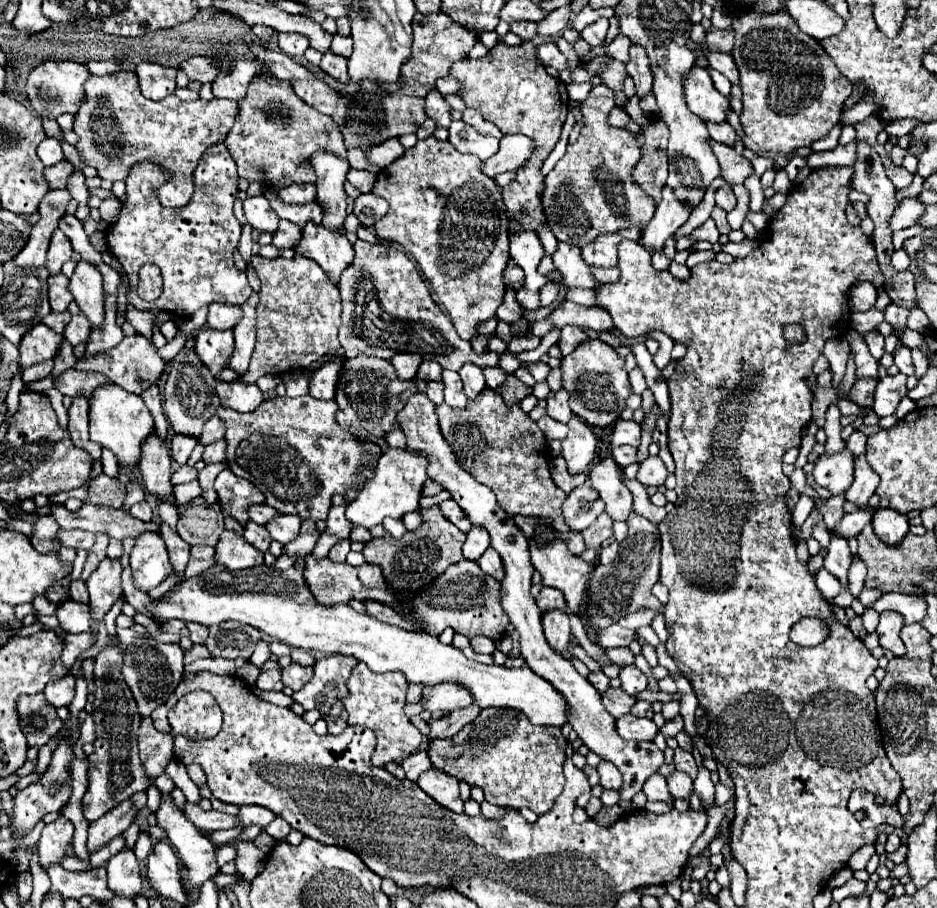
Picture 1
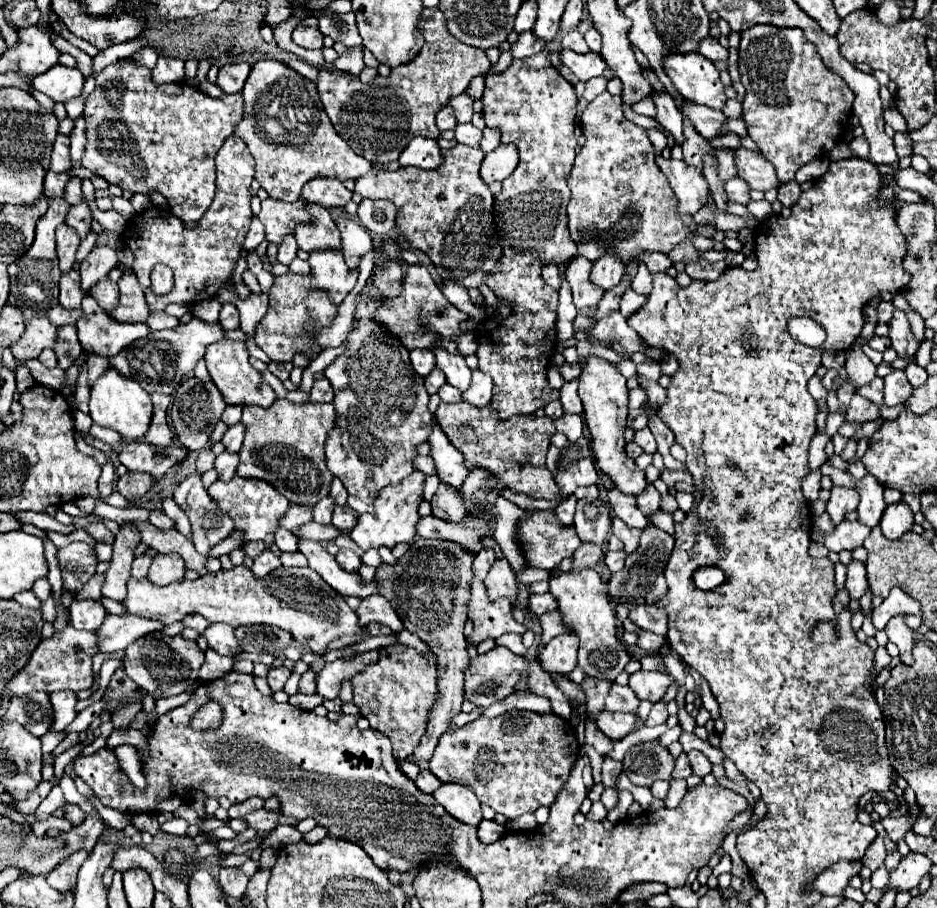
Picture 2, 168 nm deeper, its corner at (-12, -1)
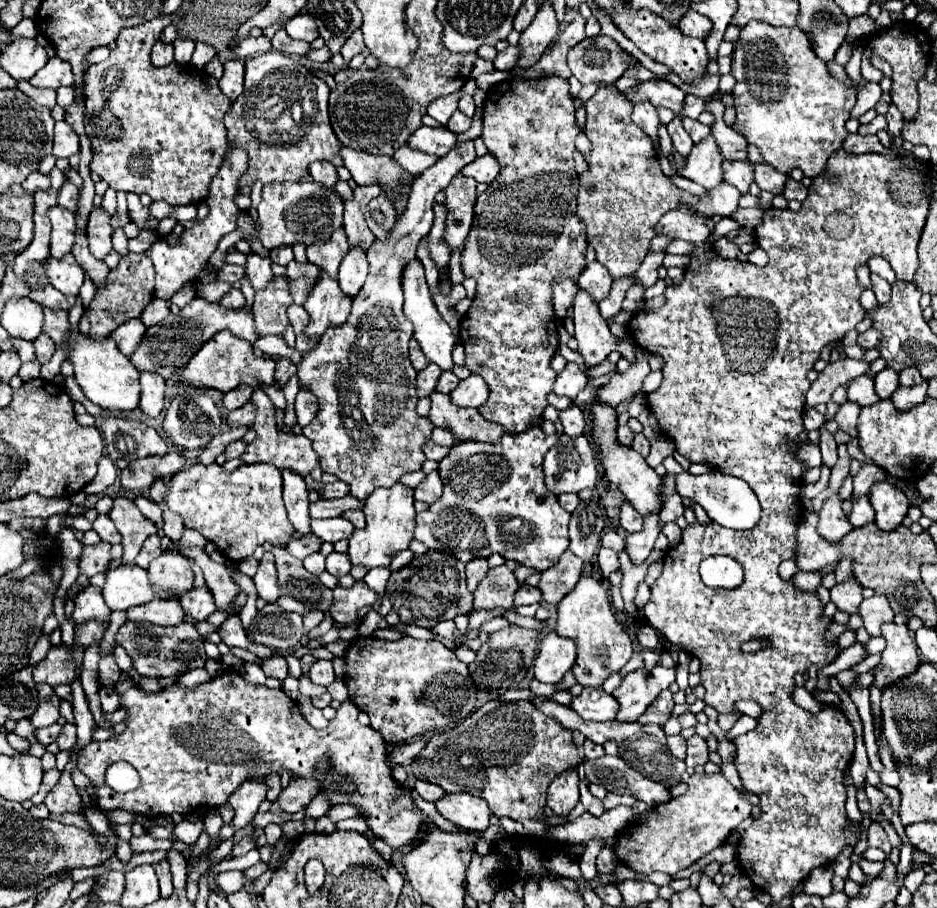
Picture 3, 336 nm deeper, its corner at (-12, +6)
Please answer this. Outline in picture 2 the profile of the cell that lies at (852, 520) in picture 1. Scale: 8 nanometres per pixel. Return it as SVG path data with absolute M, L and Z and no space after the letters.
M843 521L835 527L833 533L825 533L819 529L811 529L811 541L825 545L829 551L841 553L841 551L853 551L863 545L865 537L869 535L871 527L861 525L859 521Z

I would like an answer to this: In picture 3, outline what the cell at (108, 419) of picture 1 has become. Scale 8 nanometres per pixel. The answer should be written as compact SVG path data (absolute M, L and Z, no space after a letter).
M65 338L63 346L69 344L71 350L67 358L73 362L75 368L75 380L81 386L83 394L97 406L101 406L107 412L115 414L129 414L135 408L139 408L139 398L141 398L141 386L139 386L139 372L137 368L129 362L127 356L123 356L113 340L105 338L99 342L87 340L87 338Z

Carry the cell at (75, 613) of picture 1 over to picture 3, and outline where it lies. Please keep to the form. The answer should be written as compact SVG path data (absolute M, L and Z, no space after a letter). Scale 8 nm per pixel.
M87 586L83 592L77 594L75 598L75 612L73 612L73 620L77 624L89 620L89 618L99 618L105 620L105 616L109 616L111 610L107 608L103 596L101 596L101 588L97 586Z

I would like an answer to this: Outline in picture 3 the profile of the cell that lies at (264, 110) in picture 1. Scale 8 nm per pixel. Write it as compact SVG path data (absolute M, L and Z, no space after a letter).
M269 50L261 56L245 60L245 90L233 102L231 110L225 114L225 128L229 144L241 144L249 152L249 172L245 174L243 186L261 180L269 182L301 182L307 178L309 164L315 160L327 160L335 166L343 166L343 156L339 154L341 144L331 128L327 114L329 86L319 80L309 68L297 60L285 56L283 52Z

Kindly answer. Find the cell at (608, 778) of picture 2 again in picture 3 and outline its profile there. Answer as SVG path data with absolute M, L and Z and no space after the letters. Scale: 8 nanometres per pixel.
M585 740L583 748L585 748L585 758L587 758L587 760L597 760L597 758L605 756L605 750L603 750L603 746L599 746L599 744L593 744L591 740Z

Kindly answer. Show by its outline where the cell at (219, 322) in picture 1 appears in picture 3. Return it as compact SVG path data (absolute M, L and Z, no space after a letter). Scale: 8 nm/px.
M231 288L231 290L219 300L219 304L221 304L223 308L227 308L227 310L241 310L241 308L245 306L245 296L241 294L241 290Z

